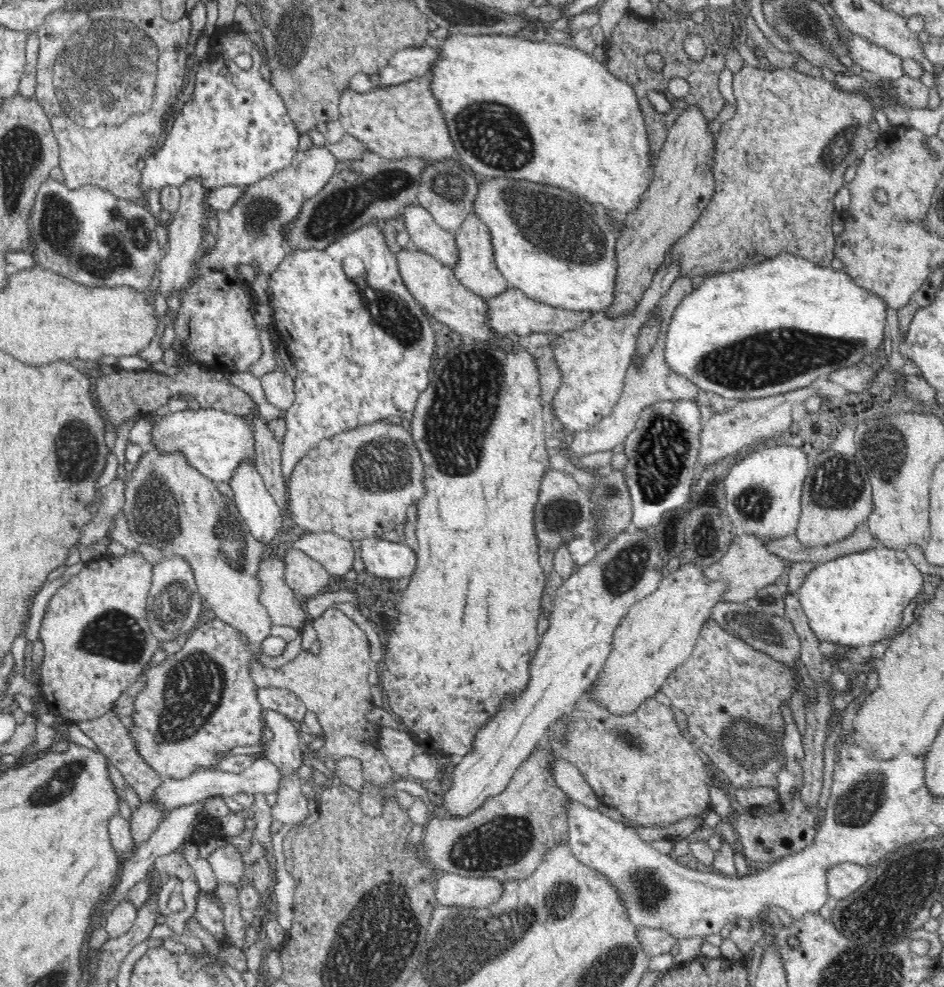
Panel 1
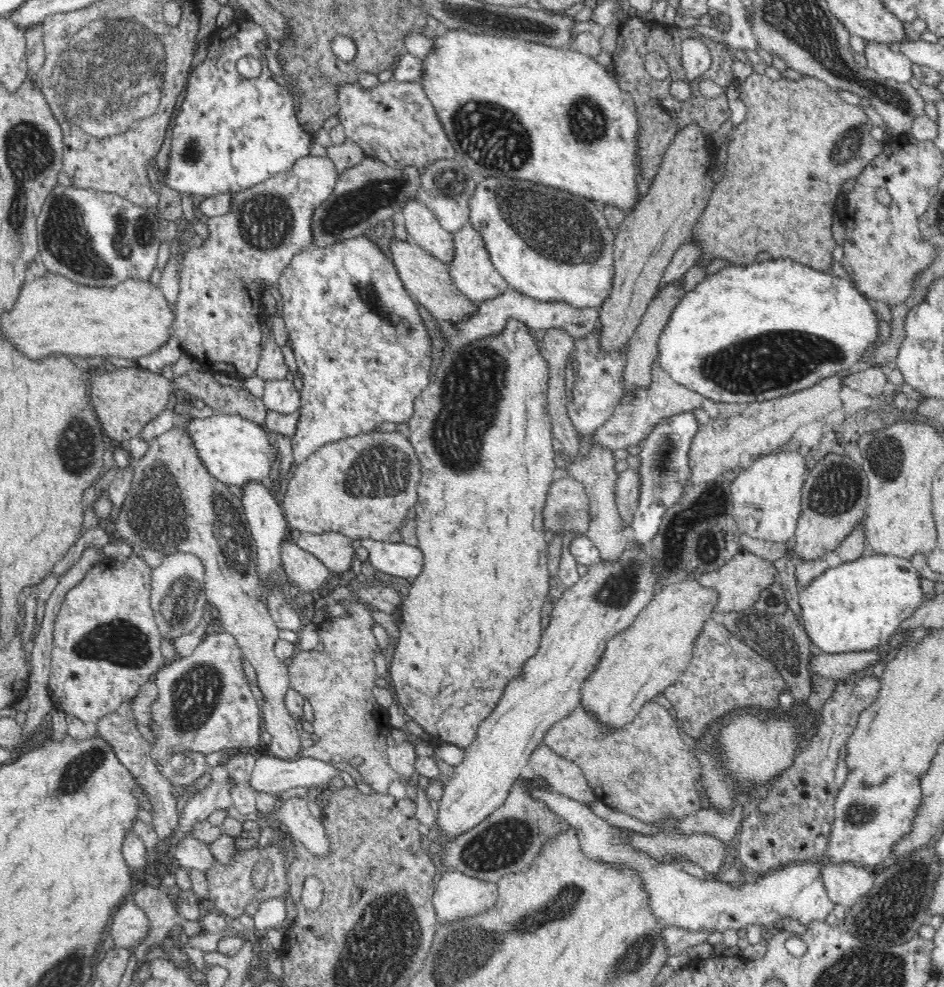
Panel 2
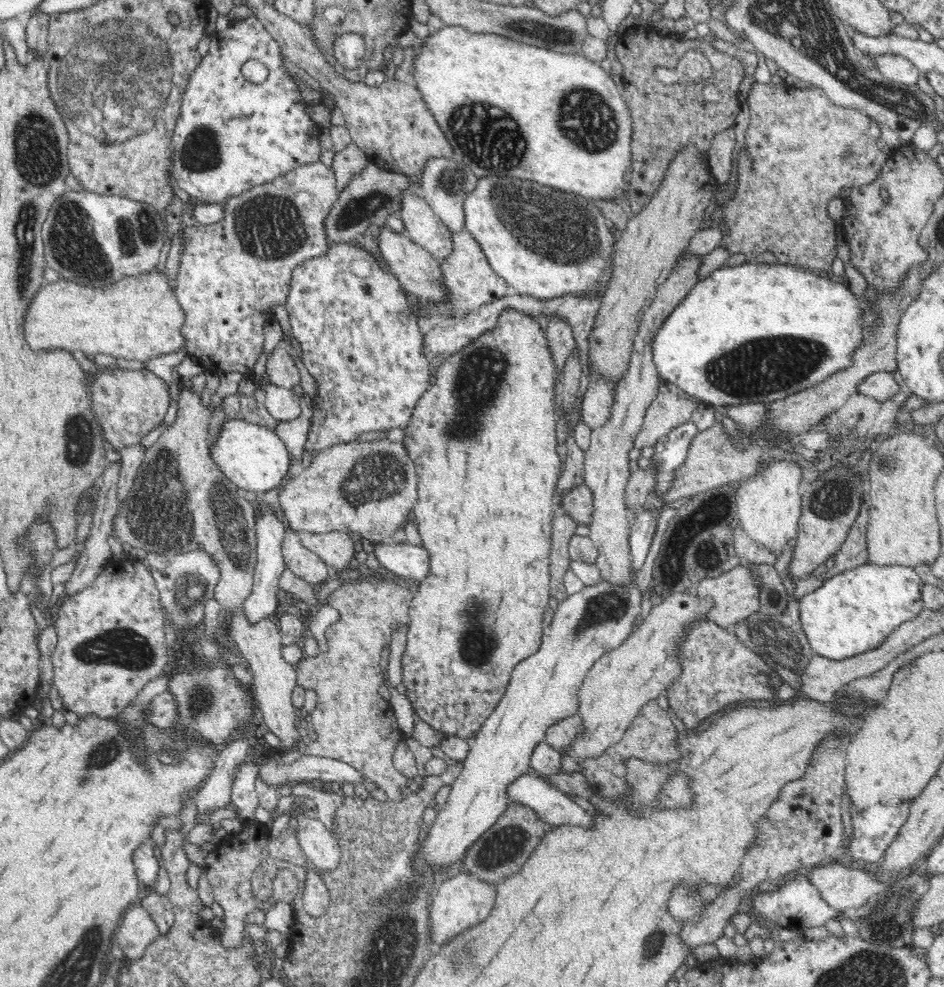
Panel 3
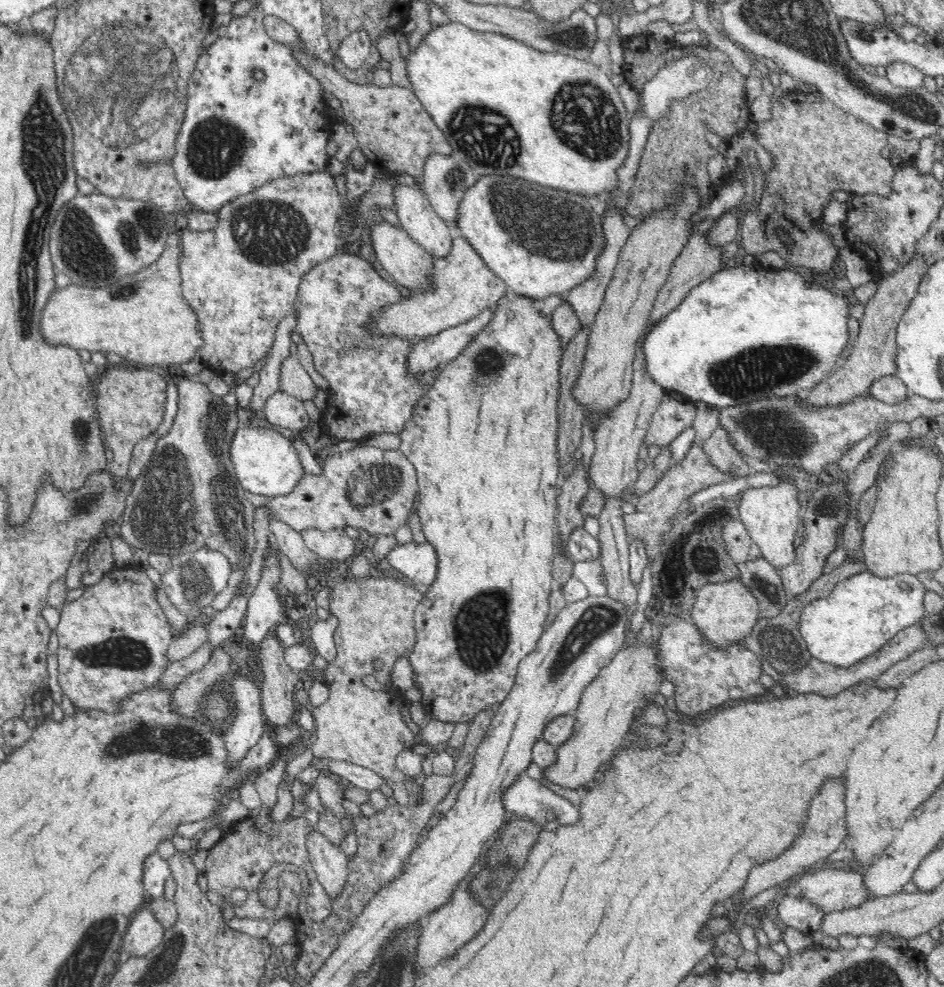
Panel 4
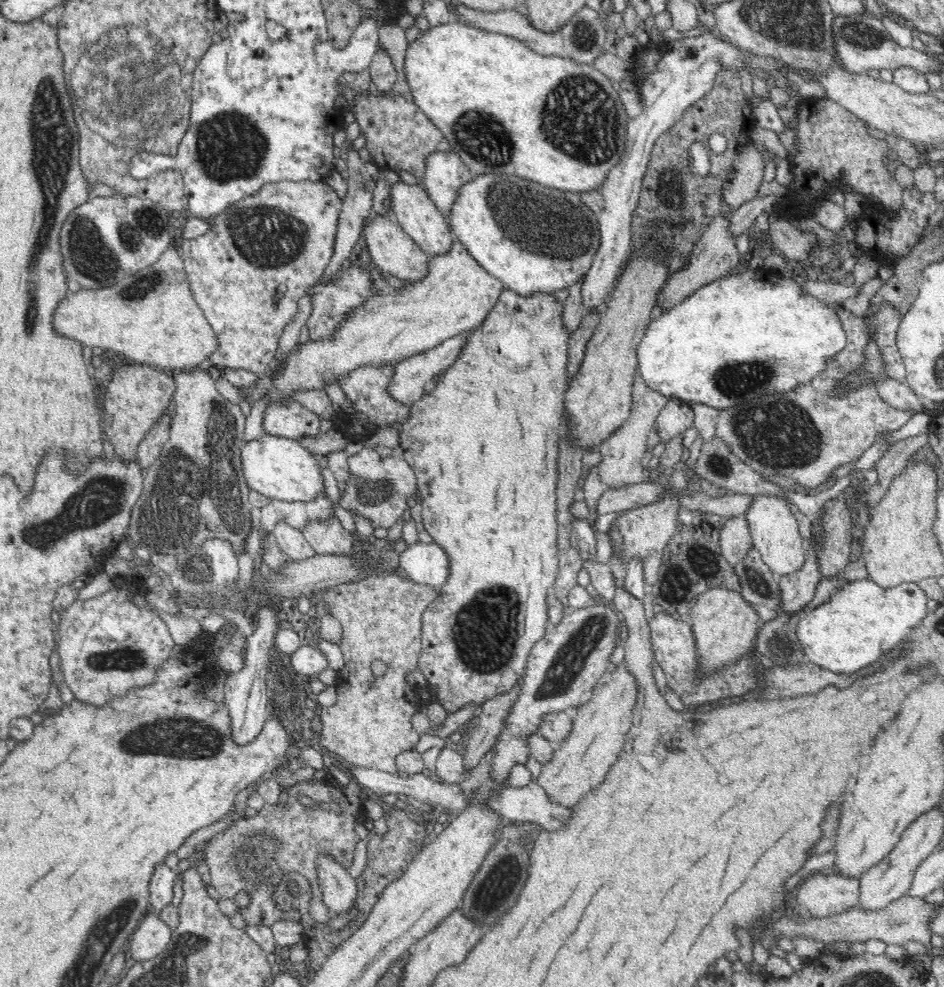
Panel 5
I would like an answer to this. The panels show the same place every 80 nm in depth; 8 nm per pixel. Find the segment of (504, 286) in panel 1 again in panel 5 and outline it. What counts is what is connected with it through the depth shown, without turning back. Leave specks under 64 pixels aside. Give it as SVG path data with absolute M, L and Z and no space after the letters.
M455 240L450 250L443 255L430 256L428 272L417 281L407 283L402 290L395 290L392 294L373 294L367 298L363 305L356 307L345 316L344 322L336 328L334 336L328 340L318 342L306 342L292 348L292 352L286 356L280 368L268 370L264 378L259 378L250 388L239 388L240 397L254 405L266 395L270 403L288 403L293 399L292 394L303 389L323 391L327 384L341 386L340 378L350 375L361 367L382 367L391 363L402 363L404 360L426 353L445 341L462 335L472 333L484 323L488 313L496 306L504 286L491 274L484 270L472 255L464 248L464 245Z

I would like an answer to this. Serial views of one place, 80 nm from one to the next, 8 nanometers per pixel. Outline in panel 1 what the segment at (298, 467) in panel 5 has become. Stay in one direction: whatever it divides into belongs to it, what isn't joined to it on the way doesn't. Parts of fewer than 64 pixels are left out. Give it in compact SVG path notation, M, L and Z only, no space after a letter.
M200 408L177 411L157 419L159 421L151 436L153 448L156 447L160 453L182 451L187 462L214 483L228 482L234 477L237 467L245 461L254 464L257 462L254 431L245 417L221 410Z

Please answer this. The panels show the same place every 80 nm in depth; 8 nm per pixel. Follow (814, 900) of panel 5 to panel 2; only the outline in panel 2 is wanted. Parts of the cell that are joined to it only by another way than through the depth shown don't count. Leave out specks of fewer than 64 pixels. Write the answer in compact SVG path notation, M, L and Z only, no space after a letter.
M840 862L822 868L822 883L828 897L834 904L841 904L845 908L864 897L871 890L874 880L870 869L859 864Z

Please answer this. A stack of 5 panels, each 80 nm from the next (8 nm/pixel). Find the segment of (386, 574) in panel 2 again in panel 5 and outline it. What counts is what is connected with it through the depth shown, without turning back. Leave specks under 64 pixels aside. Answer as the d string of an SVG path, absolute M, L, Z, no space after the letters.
M410 544L399 556L399 564L408 576L421 585L440 588L450 576L450 559L436 544Z

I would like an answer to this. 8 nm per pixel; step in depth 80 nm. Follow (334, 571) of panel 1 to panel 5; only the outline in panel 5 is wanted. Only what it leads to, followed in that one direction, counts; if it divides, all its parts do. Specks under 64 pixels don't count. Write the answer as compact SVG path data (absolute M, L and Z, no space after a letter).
M337 517L310 521L301 531L315 553L349 555L352 552L354 536L344 529Z

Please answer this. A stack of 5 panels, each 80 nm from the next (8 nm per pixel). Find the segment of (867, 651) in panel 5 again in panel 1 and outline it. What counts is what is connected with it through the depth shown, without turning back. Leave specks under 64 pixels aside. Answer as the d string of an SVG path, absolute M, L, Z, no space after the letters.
M885 546L816 563L805 577L796 595L816 638L845 648L860 648L893 636L904 609L923 590L922 574L907 553Z

